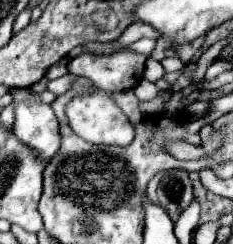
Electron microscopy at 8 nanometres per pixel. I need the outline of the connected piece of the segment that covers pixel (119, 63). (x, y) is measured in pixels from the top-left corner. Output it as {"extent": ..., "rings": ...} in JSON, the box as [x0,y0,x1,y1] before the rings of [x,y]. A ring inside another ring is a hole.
{"extent":[67,52,145,146],"rings":[[[117,52],[113,56],[93,56],[93,54],[79,54],[69,62],[69,74],[73,76],[85,76],[93,84],[93,90],[87,94],[81,94],[73,98],[67,104],[67,120],[73,132],[81,136],[83,140],[89,140],[91,144],[115,144],[115,146],[127,146],[135,138],[135,130],[127,116],[119,110],[115,100],[111,98],[115,92],[123,92],[139,84],[145,70],[145,54],[133,54],[133,52]]]}

